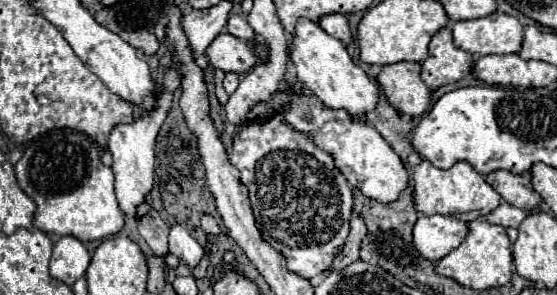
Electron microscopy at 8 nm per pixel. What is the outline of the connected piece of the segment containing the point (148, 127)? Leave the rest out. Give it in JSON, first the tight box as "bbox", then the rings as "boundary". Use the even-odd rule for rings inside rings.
{"bbox":[108,67,180,217],"boundary":[[[172,67],[166,73],[164,87],[160,91],[156,109],[142,113],[142,117],[138,121],[132,121],[128,125],[116,125],[110,131],[108,151],[114,157],[112,171],[116,175],[116,197],[118,197],[120,209],[122,209],[122,213],[126,217],[134,217],[136,215],[136,207],[142,205],[142,203],[146,203],[146,195],[152,191],[152,185],[154,185],[154,163],[156,163],[156,157],[154,157],[156,135],[158,135],[158,131],[160,131],[160,127],[162,127],[162,123],[164,123],[170,107],[172,107],[172,93],[174,93],[176,87],[180,87],[180,75]]]}

